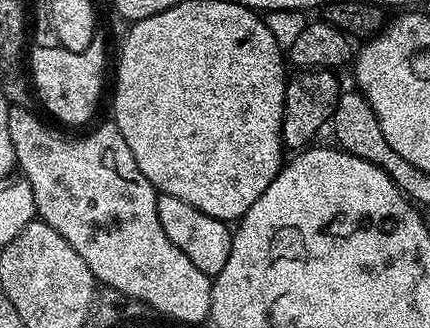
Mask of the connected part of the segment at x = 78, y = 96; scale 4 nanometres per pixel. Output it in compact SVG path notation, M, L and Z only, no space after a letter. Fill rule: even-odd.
M95 43L86 46L86 50L76 53L59 46L31 49L30 56L36 61L30 64L30 84L35 99L56 120L64 124L84 124L96 112L100 104L100 95L104 92L104 64L108 56L98 50ZM96 56L96 60L94 59Z

